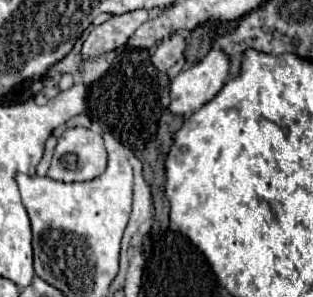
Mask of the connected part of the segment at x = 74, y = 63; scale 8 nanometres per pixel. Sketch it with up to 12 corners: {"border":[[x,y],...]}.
{"border":[[84,35],[76,42],[68,56],[52,68],[73,74],[81,64],[80,50]]}

